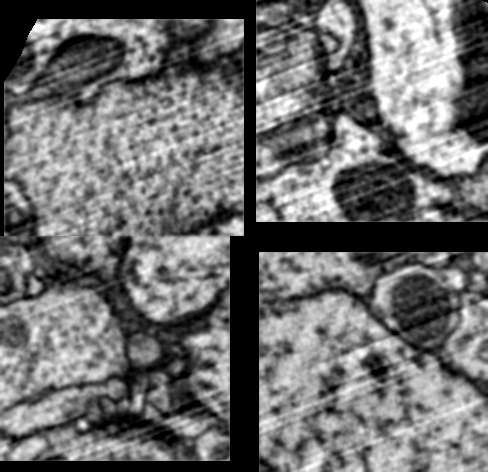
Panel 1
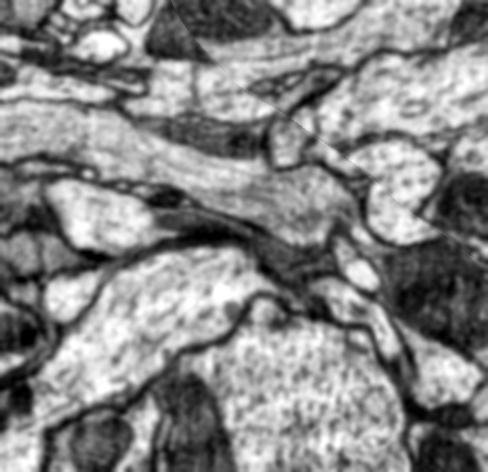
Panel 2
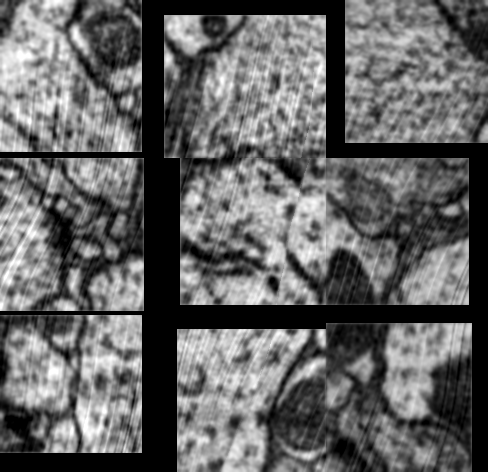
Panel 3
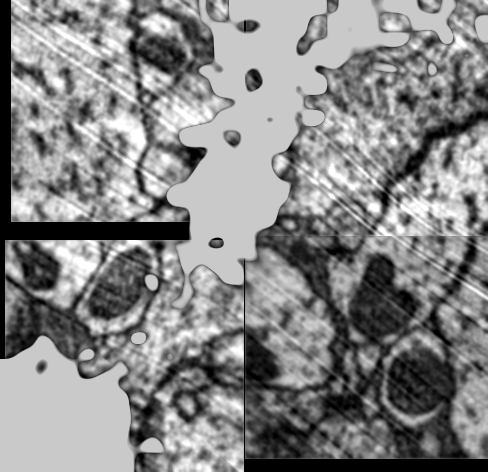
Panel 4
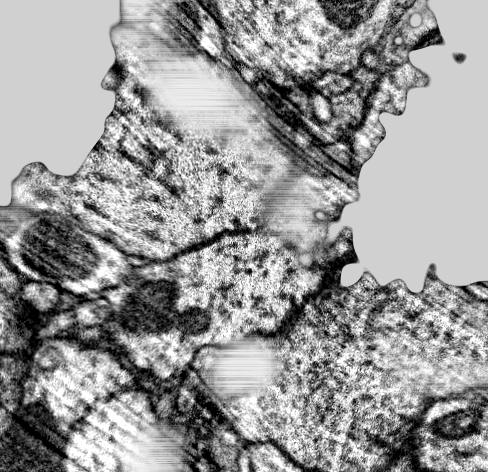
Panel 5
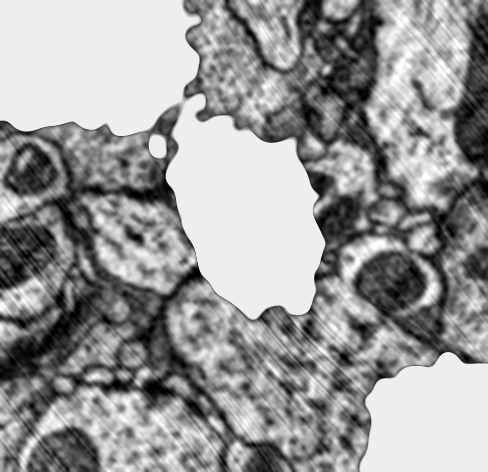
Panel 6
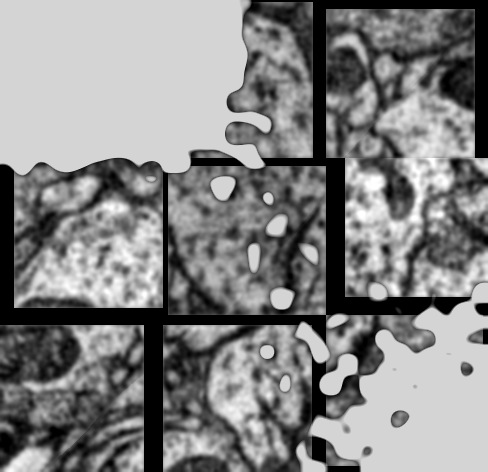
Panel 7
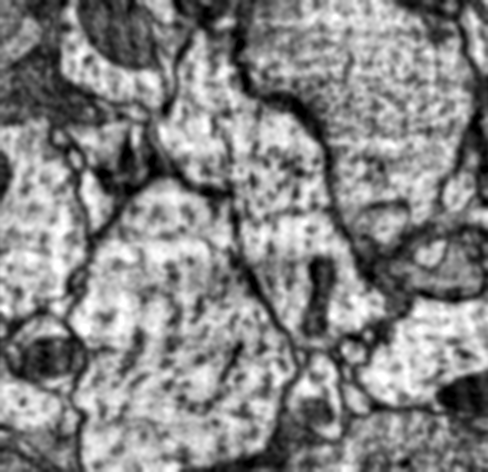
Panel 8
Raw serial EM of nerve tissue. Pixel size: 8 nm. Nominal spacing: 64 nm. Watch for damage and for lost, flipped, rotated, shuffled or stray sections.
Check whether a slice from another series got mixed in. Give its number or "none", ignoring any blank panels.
2

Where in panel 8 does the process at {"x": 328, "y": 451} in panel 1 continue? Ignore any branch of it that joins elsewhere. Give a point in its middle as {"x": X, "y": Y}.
{"x": 197, "y": 353}

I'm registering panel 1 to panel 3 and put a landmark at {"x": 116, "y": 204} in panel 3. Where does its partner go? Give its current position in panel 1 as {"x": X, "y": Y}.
{"x": 113, "y": 340}

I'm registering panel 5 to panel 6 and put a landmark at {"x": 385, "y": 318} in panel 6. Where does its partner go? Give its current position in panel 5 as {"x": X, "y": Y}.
{"x": 86, "y": 227}

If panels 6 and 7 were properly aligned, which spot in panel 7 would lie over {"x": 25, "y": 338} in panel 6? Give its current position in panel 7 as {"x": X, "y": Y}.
{"x": 111, "y": 451}

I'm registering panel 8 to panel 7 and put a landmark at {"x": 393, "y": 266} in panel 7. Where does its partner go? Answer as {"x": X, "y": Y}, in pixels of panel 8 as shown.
{"x": 315, "y": 215}

